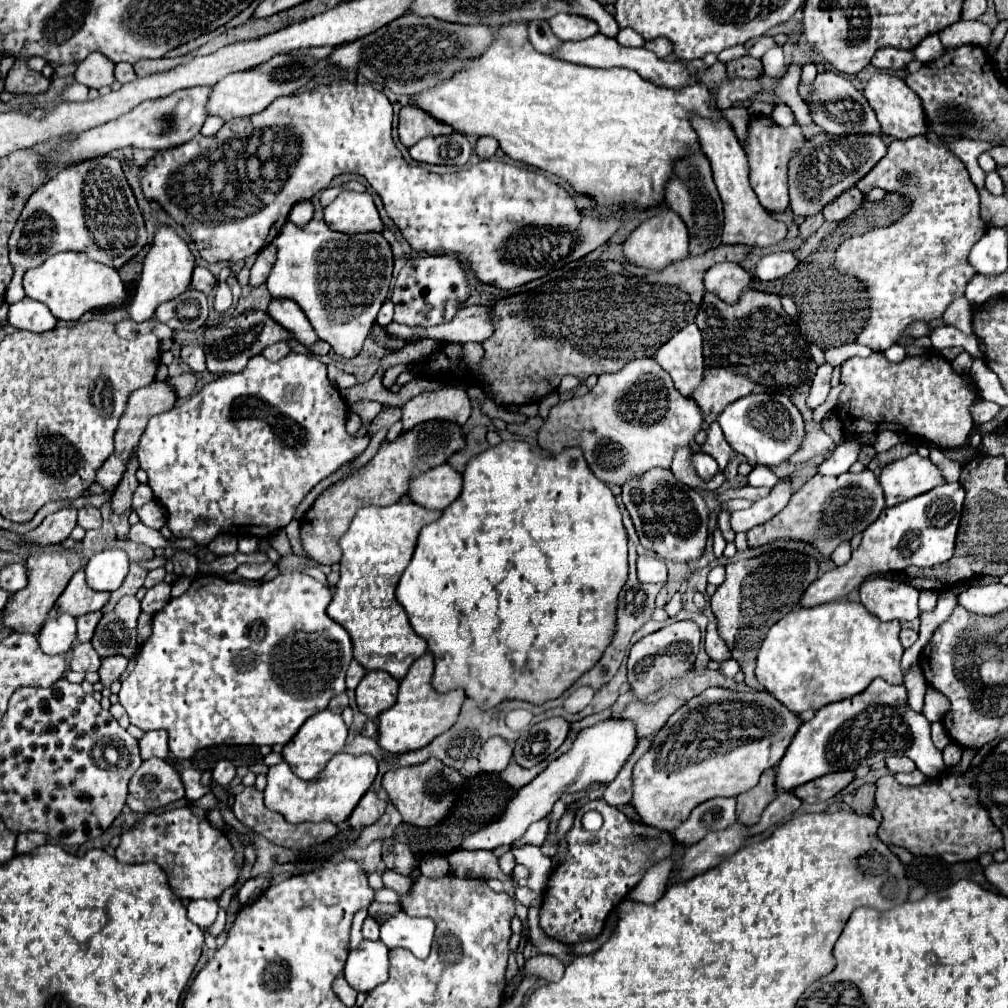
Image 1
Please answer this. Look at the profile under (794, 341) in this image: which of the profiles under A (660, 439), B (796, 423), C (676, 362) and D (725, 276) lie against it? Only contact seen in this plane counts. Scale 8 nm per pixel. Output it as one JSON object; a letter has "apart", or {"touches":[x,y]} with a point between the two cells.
{"A":{"touches":[699,407]},"B":{"touches":[750,395]},"C":{"touches":[704,357]},"D":{"touches":[723,299]}}

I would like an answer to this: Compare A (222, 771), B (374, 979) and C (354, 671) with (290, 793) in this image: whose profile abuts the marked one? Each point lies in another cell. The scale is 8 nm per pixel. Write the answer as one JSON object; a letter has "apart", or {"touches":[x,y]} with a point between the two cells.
{"A":"apart","B":"apart","C":"apart"}

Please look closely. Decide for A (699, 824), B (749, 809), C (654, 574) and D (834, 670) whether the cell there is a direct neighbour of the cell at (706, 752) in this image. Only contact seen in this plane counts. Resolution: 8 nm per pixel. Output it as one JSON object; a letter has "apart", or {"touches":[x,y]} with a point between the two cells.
{"A":{"touches":[699,804]},"B":{"touches":[757,782]},"C":"apart","D":{"touches":[780,702]}}

